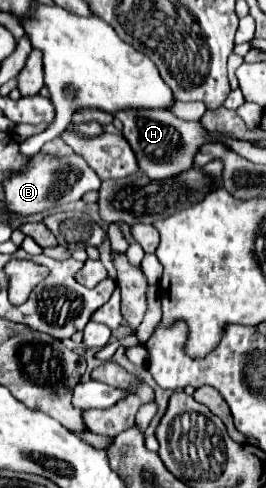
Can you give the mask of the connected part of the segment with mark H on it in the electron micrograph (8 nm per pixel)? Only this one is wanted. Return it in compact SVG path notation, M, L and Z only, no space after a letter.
M144 110L142 112L118 112L114 114L124 124L124 136L136 152L140 170L152 180L176 176L192 168L192 158L196 150L206 142L216 142L224 134L214 134L202 128L200 122L186 122L176 118L168 110Z

